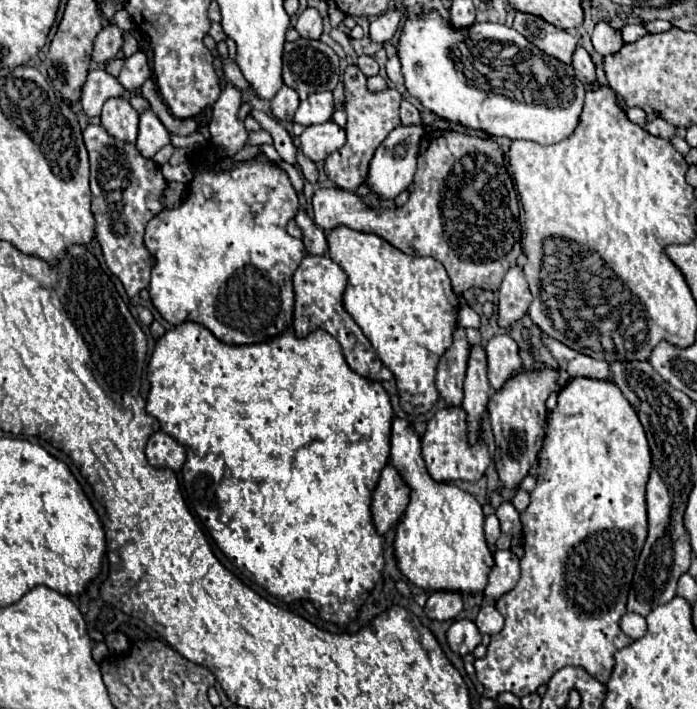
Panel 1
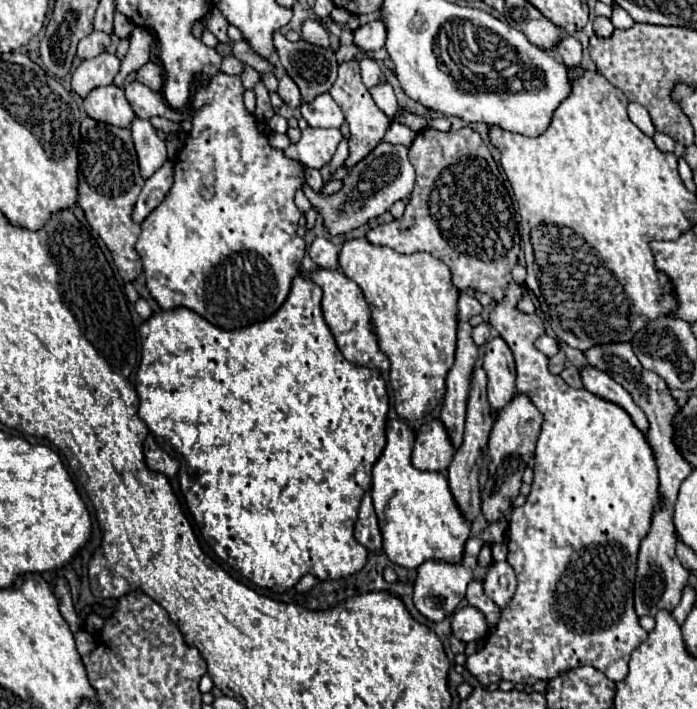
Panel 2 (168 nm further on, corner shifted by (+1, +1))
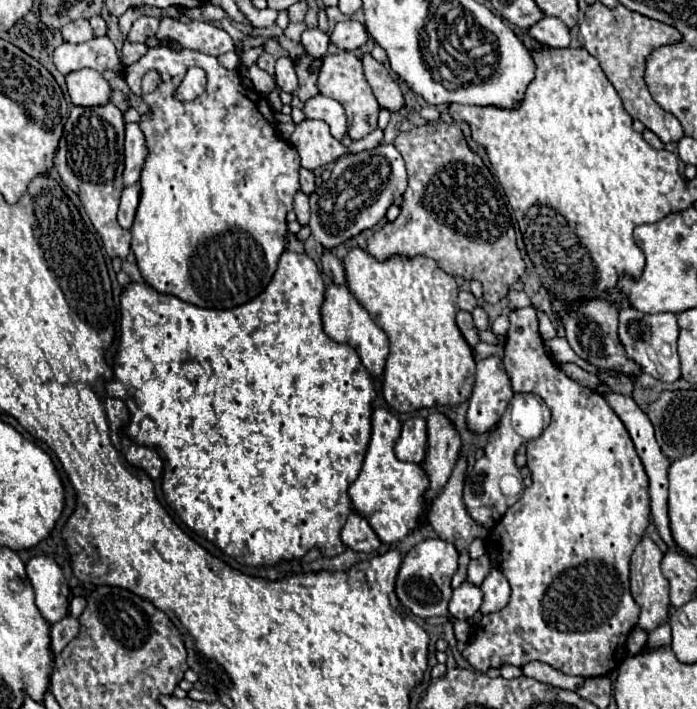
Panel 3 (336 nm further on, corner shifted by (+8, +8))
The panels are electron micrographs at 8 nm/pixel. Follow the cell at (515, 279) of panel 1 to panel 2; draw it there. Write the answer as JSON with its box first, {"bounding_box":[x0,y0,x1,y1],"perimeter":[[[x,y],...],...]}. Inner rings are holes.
{"bounding_box":[466,281,658,687],"perimeter":[[[516,281],[508,283],[504,299],[490,313],[490,325],[514,353],[518,393],[530,395],[544,423],[536,445],[532,491],[526,503],[514,509],[510,519],[508,563],[516,571],[518,589],[502,609],[500,623],[490,631],[484,649],[470,655],[466,667],[484,687],[500,681],[512,681],[520,687],[534,685],[580,665],[592,665],[610,681],[622,681],[628,671],[630,653],[648,635],[638,625],[632,589],[638,547],[648,534],[658,499],[658,469],[650,443],[622,407],[584,387],[572,389],[560,377],[550,375],[548,357],[534,347],[534,339],[544,333],[544,325],[536,315],[518,309],[524,289]]]}

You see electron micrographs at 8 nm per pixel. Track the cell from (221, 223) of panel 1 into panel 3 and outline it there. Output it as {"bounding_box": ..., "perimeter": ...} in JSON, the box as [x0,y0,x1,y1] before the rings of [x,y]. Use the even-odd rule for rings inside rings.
{"bounding_box":[123,44,301,310],"perimeter":[[[163,44],[155,46],[155,48],[149,48],[145,56],[141,56],[137,62],[129,64],[123,70],[123,78],[125,78],[127,86],[131,88],[131,92],[135,96],[141,96],[145,100],[145,104],[149,106],[149,112],[145,116],[141,116],[141,120],[139,120],[139,128],[145,136],[147,158],[145,158],[141,178],[139,178],[141,196],[139,196],[139,206],[137,206],[137,214],[135,214],[133,228],[131,228],[131,236],[133,236],[131,250],[137,256],[137,266],[139,266],[145,282],[151,284],[161,294],[177,296],[177,298],[181,298],[185,302],[191,302],[195,306],[201,306],[201,308],[223,308],[225,310],[225,308],[235,308],[239,304],[245,304],[249,300],[253,300],[269,284],[269,280],[271,280],[271,276],[277,268],[279,256],[285,250],[285,244],[287,244],[287,220],[285,220],[285,216],[293,209],[293,196],[299,192],[299,168],[301,168],[297,150],[291,148],[289,142],[281,140],[281,136],[277,134],[277,130],[273,126],[275,118],[273,118],[273,110],[271,110],[267,98],[263,94],[255,92],[253,88],[243,86],[239,72],[223,68],[217,62],[215,56],[209,56],[209,54],[203,54],[203,52],[197,52],[197,50],[187,50],[187,48],[177,50],[177,48],[163,46]],[[191,66],[199,66],[199,68],[207,70],[207,86],[205,86],[205,92],[199,98],[195,98],[193,102],[179,102],[179,100],[173,98],[173,92],[177,90],[177,86],[181,84],[183,76],[187,74],[187,70]],[[147,70],[157,70],[163,78],[163,84],[151,94],[141,92],[141,80],[143,80]]]}

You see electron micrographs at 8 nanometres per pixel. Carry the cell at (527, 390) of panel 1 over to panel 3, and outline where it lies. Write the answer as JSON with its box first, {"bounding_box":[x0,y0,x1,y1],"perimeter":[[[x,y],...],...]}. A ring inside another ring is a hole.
{"bounding_box":[463,406,523,530],"perimeter":[[[511,406],[505,410],[505,414],[501,416],[497,428],[491,432],[489,442],[485,446],[485,456],[479,458],[471,470],[471,474],[467,476],[465,488],[463,488],[463,502],[467,512],[471,514],[471,518],[481,524],[485,530],[491,530],[507,512],[509,508],[509,498],[501,492],[499,488],[499,480],[505,474],[515,474],[519,476],[519,468],[515,466],[515,450],[523,444],[523,438],[513,430],[511,426]]]}

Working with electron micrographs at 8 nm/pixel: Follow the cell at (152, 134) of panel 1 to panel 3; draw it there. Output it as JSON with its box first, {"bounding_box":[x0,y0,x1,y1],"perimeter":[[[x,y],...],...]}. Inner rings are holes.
{"bounding_box":[123,124,147,186],"perimeter":[[[127,124],[125,128],[125,170],[123,170],[123,186],[131,186],[139,180],[143,162],[147,156],[143,132],[137,124]]]}

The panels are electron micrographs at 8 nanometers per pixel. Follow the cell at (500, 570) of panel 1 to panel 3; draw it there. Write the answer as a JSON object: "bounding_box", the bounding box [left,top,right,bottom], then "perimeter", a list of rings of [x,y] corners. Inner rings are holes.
{"bounding_box":[481,568,511,614],"perimeter":[[[493,568],[491,574],[483,580],[481,590],[483,590],[483,604],[481,604],[483,614],[499,612],[501,608],[507,606],[511,590],[507,584],[507,578],[497,568]]]}

